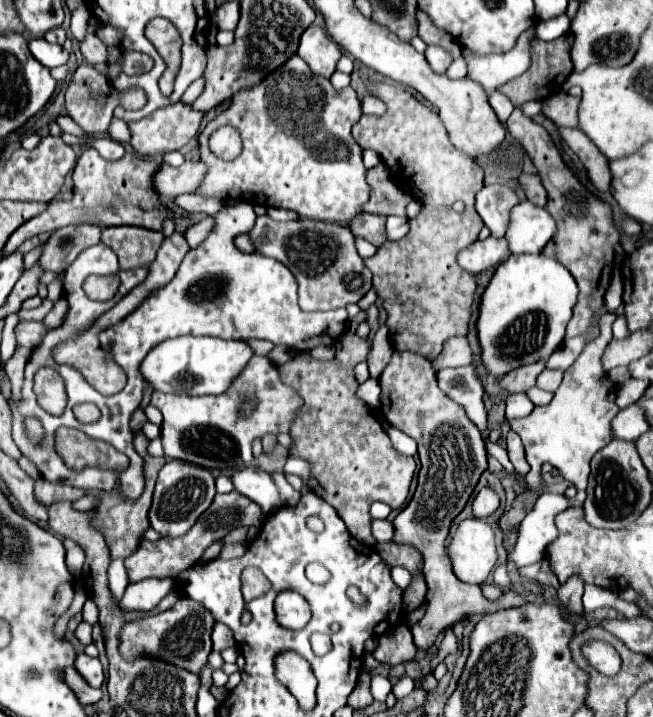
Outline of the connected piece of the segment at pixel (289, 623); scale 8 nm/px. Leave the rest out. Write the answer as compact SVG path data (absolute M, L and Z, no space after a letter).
M281 592L274 602L275 614L277 614L277 622L283 628L291 628L291 630L301 630L303 626L307 626L309 618L311 618L311 610L307 600L299 594L299 592Z

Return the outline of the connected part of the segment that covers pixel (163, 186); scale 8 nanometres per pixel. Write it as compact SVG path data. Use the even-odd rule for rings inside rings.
M185 162L179 168L161 164L153 176L155 192L161 200L173 200L179 194L195 192L203 182L203 164Z

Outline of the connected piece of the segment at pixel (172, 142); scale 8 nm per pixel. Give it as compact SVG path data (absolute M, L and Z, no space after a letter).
M163 108L151 116L131 122L131 146L141 156L161 156L169 150L183 148L197 132L201 114L191 108Z

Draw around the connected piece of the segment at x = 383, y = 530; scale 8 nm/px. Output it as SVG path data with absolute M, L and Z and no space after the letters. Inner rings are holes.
M388 519L373 520L373 536L375 536L378 543L390 542L394 533L393 522L389 522Z

